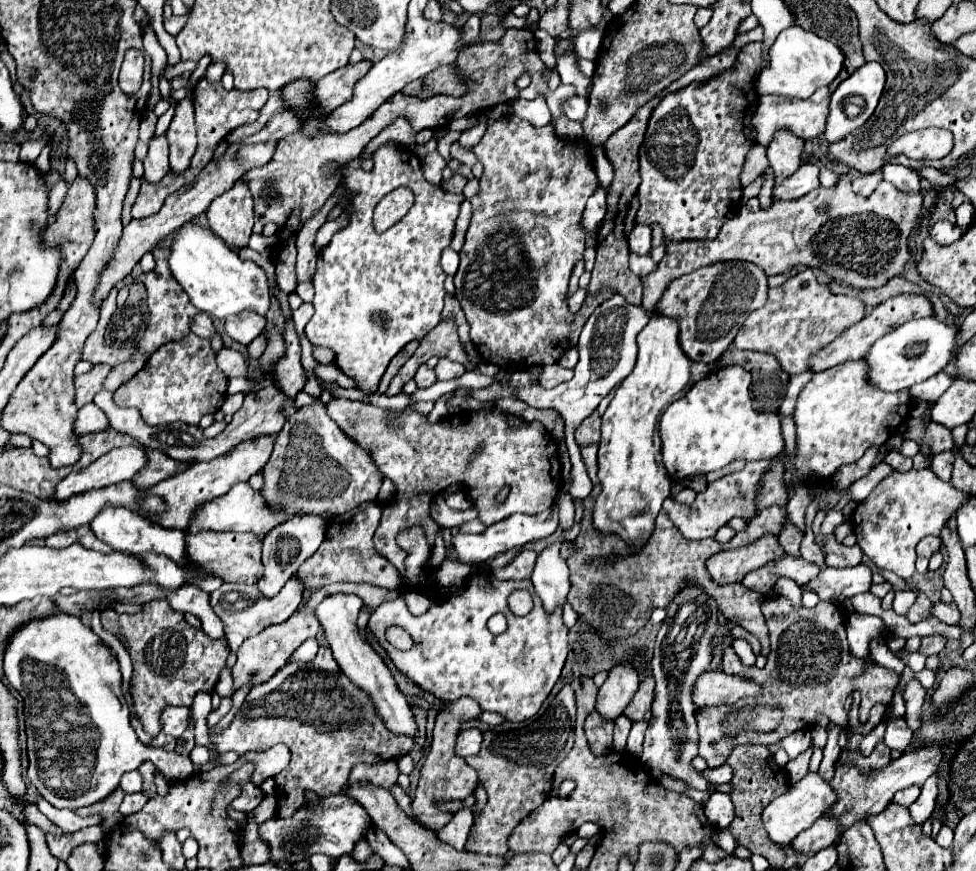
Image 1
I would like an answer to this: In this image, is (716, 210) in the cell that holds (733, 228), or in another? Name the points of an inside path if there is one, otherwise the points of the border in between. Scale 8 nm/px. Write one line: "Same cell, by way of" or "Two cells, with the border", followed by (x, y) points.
Two cells, with the border (667, 244), (687, 240), (715, 239), (722, 225), (728, 219), (739, 214), (741, 206)

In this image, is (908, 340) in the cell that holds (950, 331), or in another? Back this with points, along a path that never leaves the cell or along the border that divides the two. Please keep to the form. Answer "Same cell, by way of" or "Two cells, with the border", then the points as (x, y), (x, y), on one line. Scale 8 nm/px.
Same cell, by way of (909, 339)

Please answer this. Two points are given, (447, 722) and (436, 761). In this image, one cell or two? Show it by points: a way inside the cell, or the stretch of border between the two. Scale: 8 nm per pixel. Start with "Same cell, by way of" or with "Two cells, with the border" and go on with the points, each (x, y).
Same cell, by way of (437, 740)

